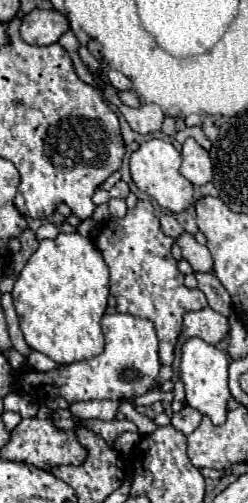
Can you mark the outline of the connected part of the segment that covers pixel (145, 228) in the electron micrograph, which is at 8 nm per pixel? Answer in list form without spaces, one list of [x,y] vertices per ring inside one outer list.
[[[138,200],[120,220],[108,220],[96,234],[96,246],[104,254],[104,262],[110,268],[110,292],[116,298],[116,310],[154,322],[160,342],[160,362],[170,366],[174,360],[174,346],[182,330],[182,316],[190,310],[202,310],[208,306],[206,296],[194,288],[184,286],[184,274],[178,270],[178,262],[172,258],[170,248],[174,238],[166,236],[160,228],[162,210],[152,200]]]

